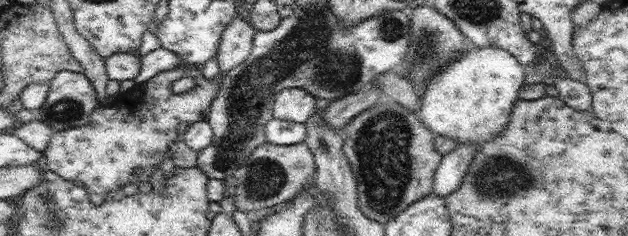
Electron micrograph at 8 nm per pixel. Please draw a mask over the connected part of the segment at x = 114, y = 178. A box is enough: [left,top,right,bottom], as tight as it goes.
[43,65,221,195]

